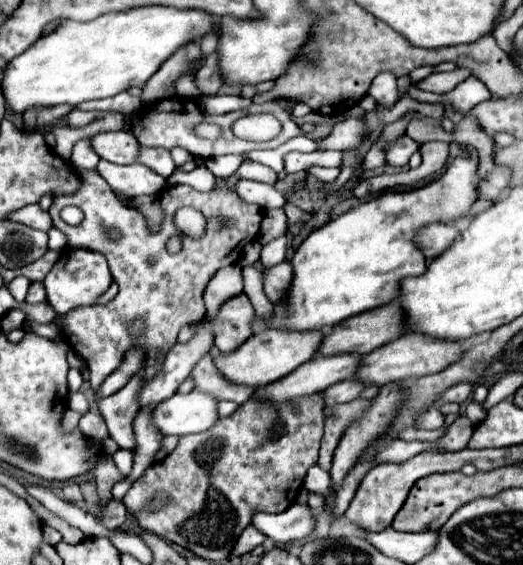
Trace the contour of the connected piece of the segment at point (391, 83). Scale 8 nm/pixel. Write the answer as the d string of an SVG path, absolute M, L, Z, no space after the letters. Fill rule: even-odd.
M389 71L379 73L371 87L369 87L369 95L383 107L393 107L399 99L399 91L397 91L397 77Z

